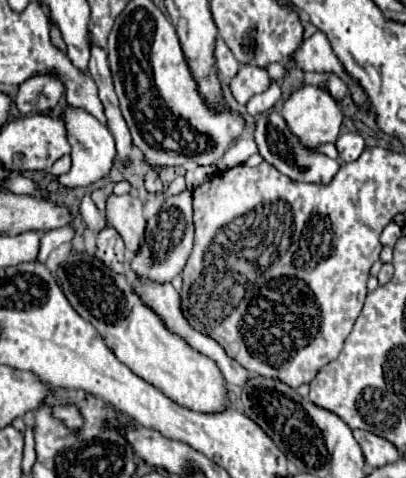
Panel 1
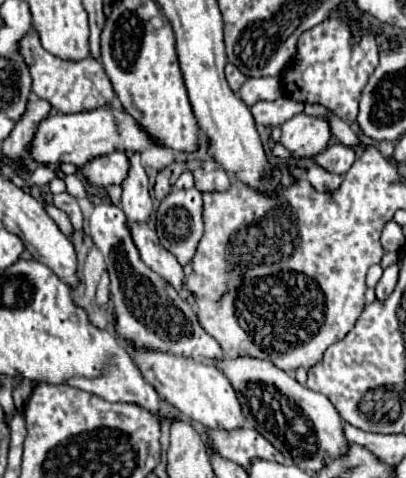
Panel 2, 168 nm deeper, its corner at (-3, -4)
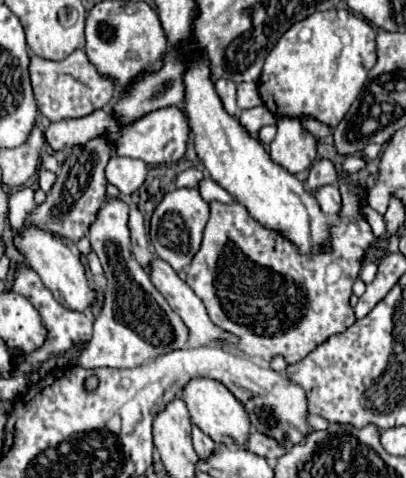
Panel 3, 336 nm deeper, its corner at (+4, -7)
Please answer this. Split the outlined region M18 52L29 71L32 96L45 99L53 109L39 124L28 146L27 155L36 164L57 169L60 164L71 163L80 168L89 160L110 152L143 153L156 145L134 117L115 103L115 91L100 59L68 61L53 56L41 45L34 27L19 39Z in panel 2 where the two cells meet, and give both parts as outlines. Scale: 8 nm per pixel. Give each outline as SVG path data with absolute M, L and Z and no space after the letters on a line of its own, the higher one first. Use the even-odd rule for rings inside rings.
M34 27L19 39L18 52L29 71L32 96L45 99L52 105L53 111L76 114L115 104L115 91L100 59L88 57L85 60L68 61L53 56L41 45L39 33Z
M120 104L102 106L96 110L63 114L51 112L39 124L31 143L28 146L28 157L38 165L45 165L57 169L60 164L71 163L83 167L89 160L110 152L123 151L125 153L140 152L156 145L141 126L135 122L130 113L125 112Z

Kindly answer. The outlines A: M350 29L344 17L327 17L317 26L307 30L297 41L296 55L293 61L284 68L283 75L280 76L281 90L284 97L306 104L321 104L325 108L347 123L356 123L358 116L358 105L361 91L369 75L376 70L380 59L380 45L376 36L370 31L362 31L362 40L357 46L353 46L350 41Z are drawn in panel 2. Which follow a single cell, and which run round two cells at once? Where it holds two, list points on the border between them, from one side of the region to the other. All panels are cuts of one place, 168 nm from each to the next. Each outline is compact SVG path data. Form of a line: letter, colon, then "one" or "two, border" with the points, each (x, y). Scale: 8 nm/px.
A: one

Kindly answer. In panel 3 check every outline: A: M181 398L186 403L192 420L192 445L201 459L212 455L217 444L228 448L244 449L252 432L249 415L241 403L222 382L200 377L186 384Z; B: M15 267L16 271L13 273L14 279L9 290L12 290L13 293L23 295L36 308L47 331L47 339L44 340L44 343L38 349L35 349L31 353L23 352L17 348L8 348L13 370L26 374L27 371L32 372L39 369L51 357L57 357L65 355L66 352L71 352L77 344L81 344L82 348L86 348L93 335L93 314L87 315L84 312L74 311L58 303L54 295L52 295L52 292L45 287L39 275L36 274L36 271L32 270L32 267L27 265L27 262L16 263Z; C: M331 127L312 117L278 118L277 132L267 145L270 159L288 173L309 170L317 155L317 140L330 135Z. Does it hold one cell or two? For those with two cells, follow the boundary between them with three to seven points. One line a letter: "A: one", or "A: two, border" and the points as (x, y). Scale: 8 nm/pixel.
A: two, border (193, 424), (205, 433), (216, 444)
B: one
C: two, border (300, 120), (299, 123), (316, 140)

